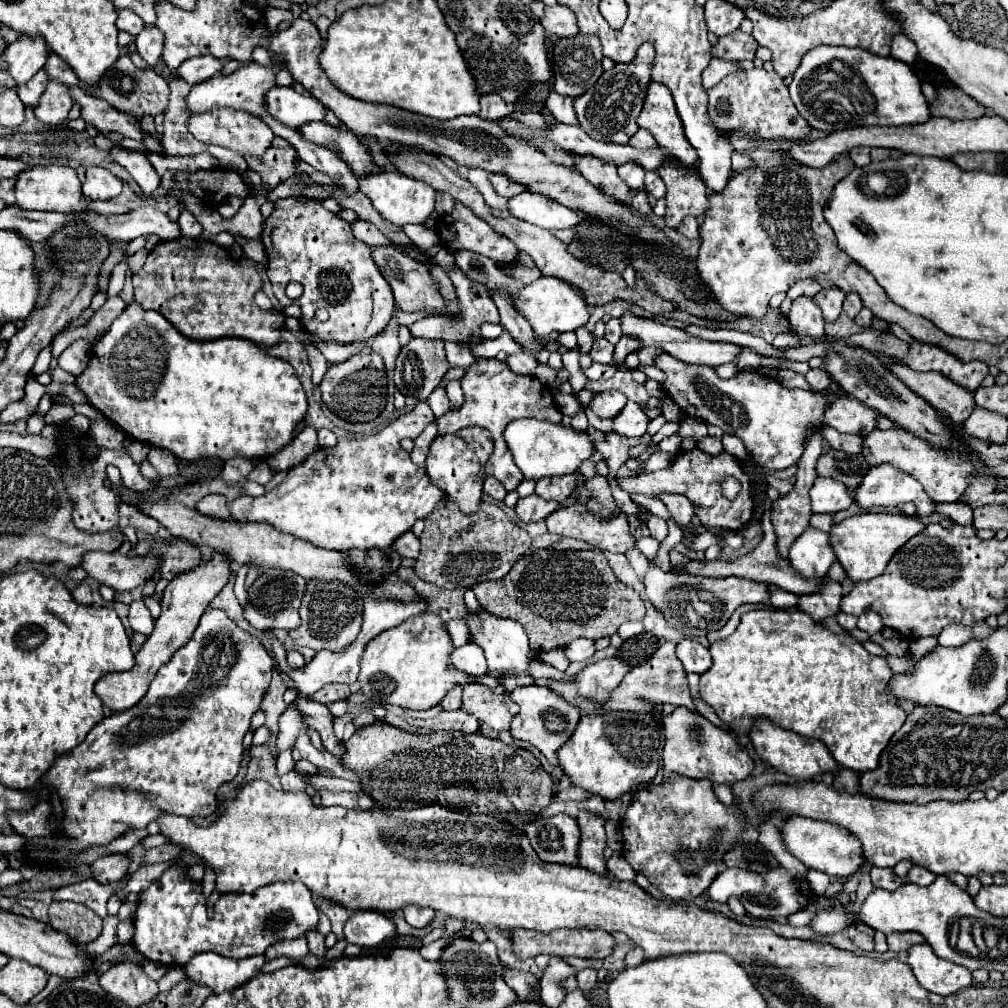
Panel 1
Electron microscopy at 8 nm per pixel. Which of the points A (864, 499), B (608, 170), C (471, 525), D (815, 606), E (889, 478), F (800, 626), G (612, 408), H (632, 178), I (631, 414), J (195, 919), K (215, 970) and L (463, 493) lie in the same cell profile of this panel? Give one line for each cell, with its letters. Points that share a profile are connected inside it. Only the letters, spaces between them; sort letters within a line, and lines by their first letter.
A E
B
C
D
F
G
H
I
J
K
L

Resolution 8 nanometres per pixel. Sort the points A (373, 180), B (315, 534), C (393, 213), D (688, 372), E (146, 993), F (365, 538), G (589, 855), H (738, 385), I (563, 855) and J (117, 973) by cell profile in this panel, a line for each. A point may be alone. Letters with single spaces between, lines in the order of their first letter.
A C
B F
D H
E J
G
I

